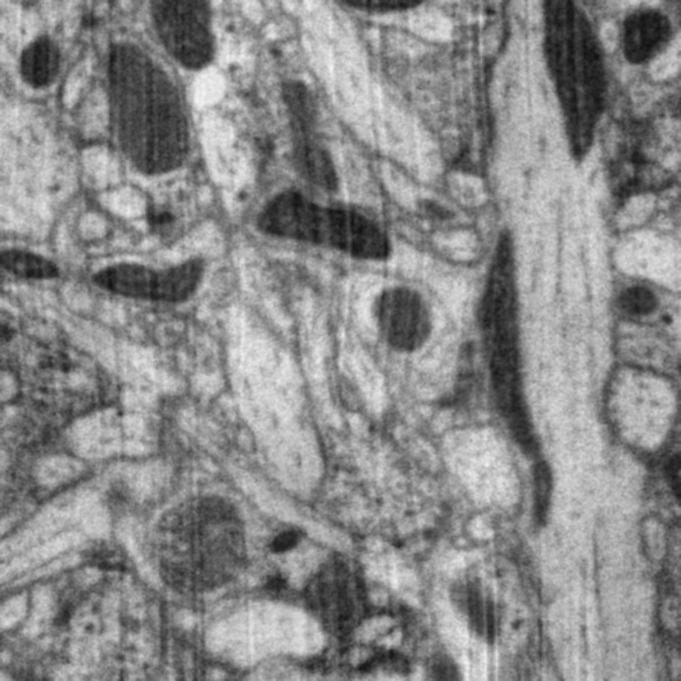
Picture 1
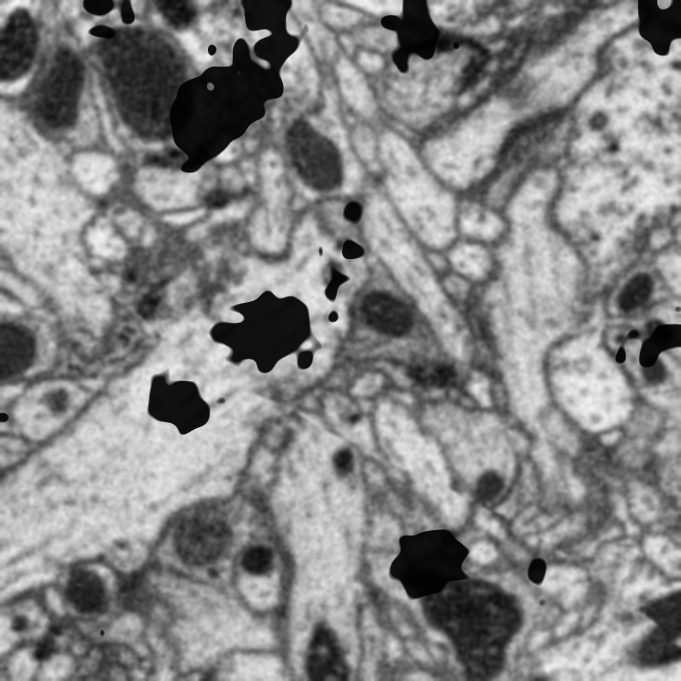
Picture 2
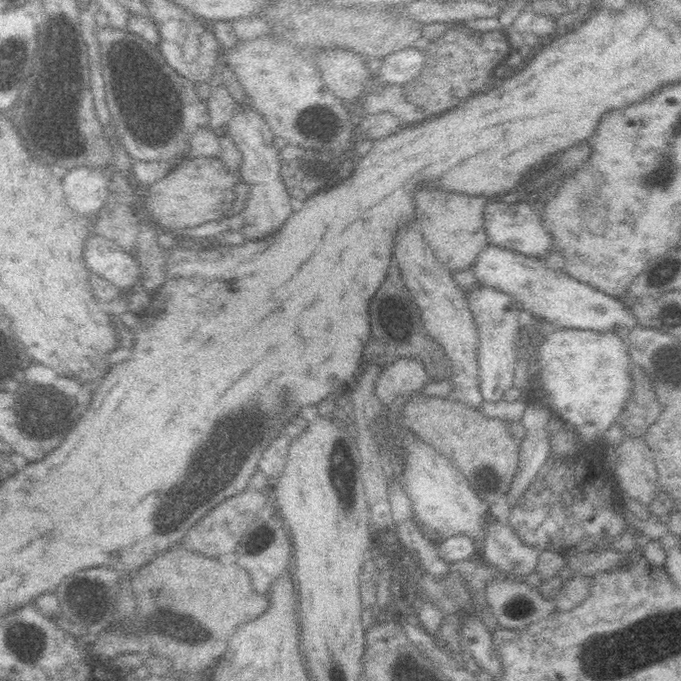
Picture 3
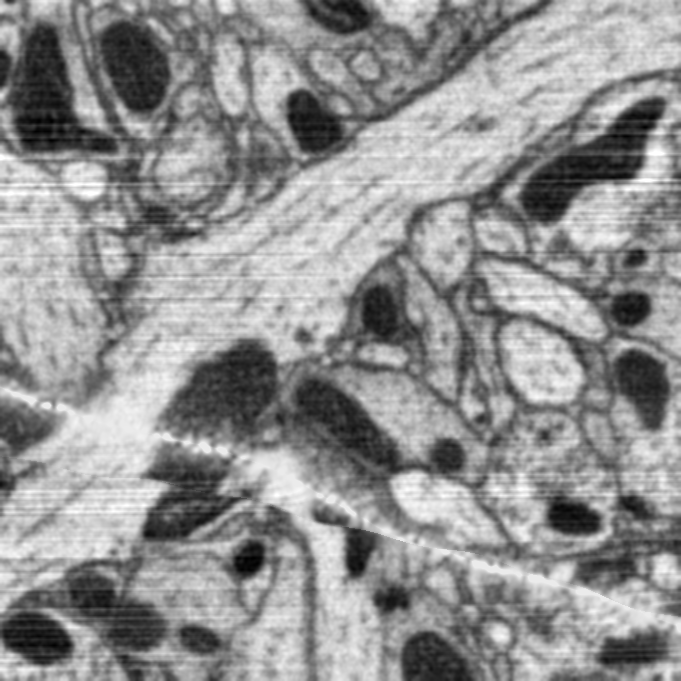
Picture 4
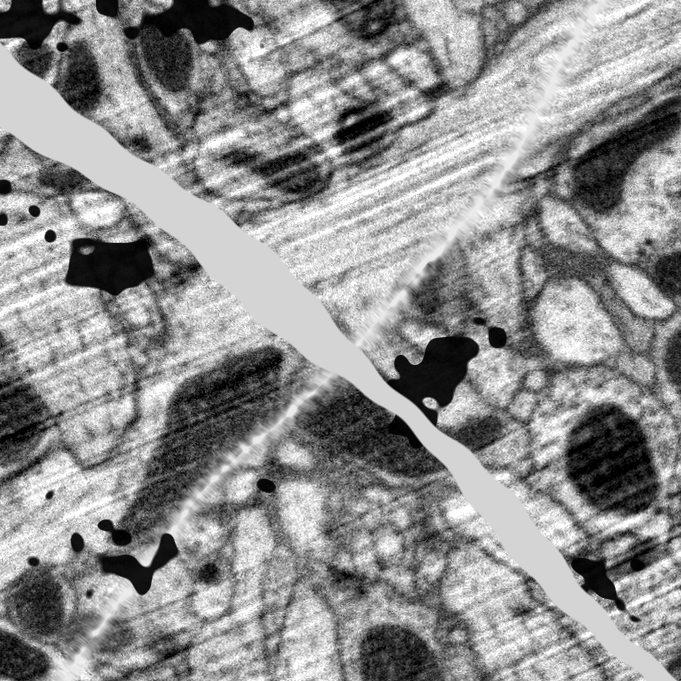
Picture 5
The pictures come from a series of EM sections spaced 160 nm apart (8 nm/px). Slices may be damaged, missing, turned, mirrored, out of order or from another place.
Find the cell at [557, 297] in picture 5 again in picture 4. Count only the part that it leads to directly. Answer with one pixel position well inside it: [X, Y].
[541, 366]

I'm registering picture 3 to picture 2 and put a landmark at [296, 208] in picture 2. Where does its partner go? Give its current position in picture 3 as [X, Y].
[298, 218]

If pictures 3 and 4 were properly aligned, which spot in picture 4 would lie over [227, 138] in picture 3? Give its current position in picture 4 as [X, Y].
[213, 117]

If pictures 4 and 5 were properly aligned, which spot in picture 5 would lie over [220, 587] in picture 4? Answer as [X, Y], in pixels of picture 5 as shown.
[186, 590]

